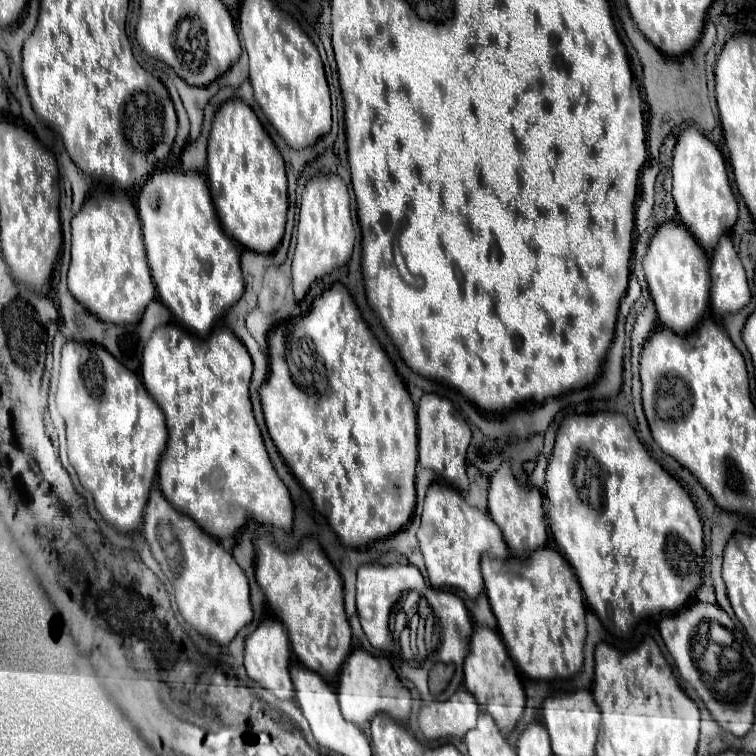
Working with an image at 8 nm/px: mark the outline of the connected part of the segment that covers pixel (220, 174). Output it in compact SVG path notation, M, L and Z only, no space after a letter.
M228 100L214 114L208 138L206 176L224 232L250 252L274 252L284 236L286 224L286 168L278 148L258 122L252 108L242 100Z

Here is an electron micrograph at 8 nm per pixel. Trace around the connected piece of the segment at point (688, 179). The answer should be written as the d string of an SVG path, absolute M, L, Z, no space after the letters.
M686 128L680 134L674 148L672 174L674 174L672 196L676 202L676 212L680 222L692 232L694 240L698 240L698 244L706 252L714 250L720 236L732 232L738 218L738 204L734 200L728 182L726 162L722 158L722 152L696 128Z

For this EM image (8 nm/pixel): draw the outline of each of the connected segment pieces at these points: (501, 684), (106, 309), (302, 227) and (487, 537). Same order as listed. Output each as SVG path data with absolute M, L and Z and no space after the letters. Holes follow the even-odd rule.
M486 626L474 628L470 638L470 652L464 660L464 686L480 702L480 708L494 718L500 732L508 734L514 730L516 722L522 718L522 712L524 712L524 706L516 706L516 704L524 704L524 690L518 680L516 666L512 664L496 630ZM492 702L498 702L498 704L492 704Z
M120 190L92 194L72 218L72 262L68 288L94 316L112 324L140 322L154 298L154 282L146 264L142 226L130 198Z
M318 174L308 180L300 198L298 240L292 260L294 300L300 302L310 286L322 276L348 264L354 248L354 226L350 216L350 196L346 184L336 174Z
M432 484L426 492L422 524L418 528L420 550L426 562L428 580L434 588L450 586L466 592L470 600L476 600L484 592L484 582L480 574L480 558L482 554L492 550L492 556L508 558L508 546L502 538L500 528L496 528L494 520L466 504L462 494L454 488Z

